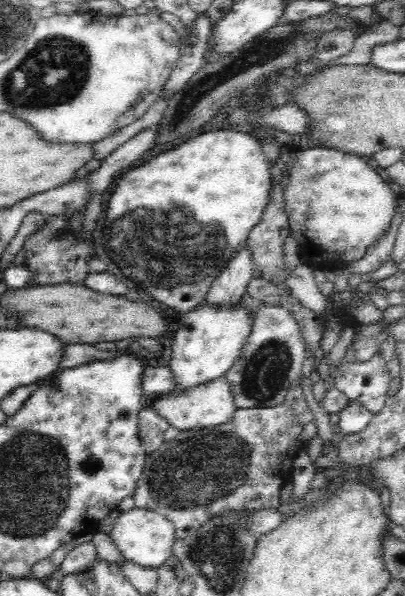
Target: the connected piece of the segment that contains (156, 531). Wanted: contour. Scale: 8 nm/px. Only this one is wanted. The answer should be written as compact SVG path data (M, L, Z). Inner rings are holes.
M136 507L127 512L121 511L109 534L124 559L141 567L155 569L161 567L161 564L172 556L172 547L176 540L174 535L174 525L165 517L151 510Z

